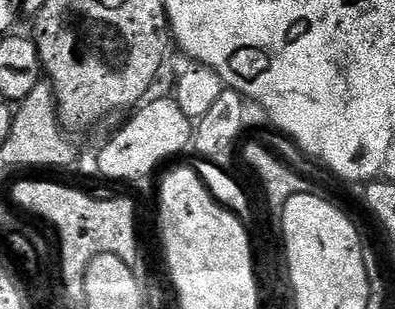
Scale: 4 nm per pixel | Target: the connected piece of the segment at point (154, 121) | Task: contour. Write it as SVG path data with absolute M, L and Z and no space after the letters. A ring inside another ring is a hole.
M172 97L157 98L154 102L146 101L133 116L134 118L102 148L101 155L97 158L97 166L105 178L145 178L160 162L183 153L185 146L187 150L190 145L194 123L183 114Z

